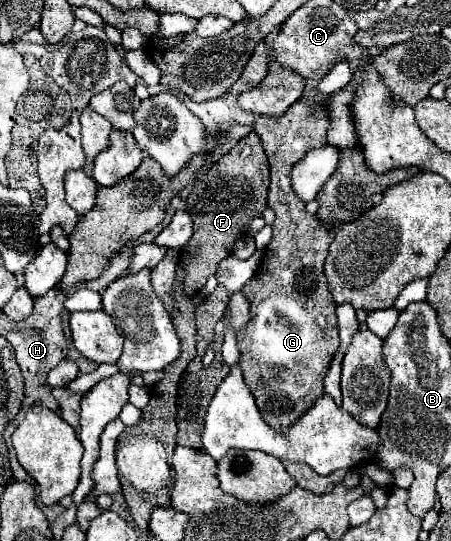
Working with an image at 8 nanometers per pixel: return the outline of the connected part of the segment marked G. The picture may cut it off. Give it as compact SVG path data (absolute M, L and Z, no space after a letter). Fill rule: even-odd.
M305 99L295 101L281 117L257 117L255 133L271 165L269 207L275 211L273 239L265 249L263 261L249 283L241 289L251 305L249 323L239 329L239 365L263 419L277 431L299 419L323 391L327 367L339 349L339 329L335 301L323 271L329 243L335 233L305 213L305 203L291 187L291 167L311 149L323 147L329 127L327 111L311 113Z

